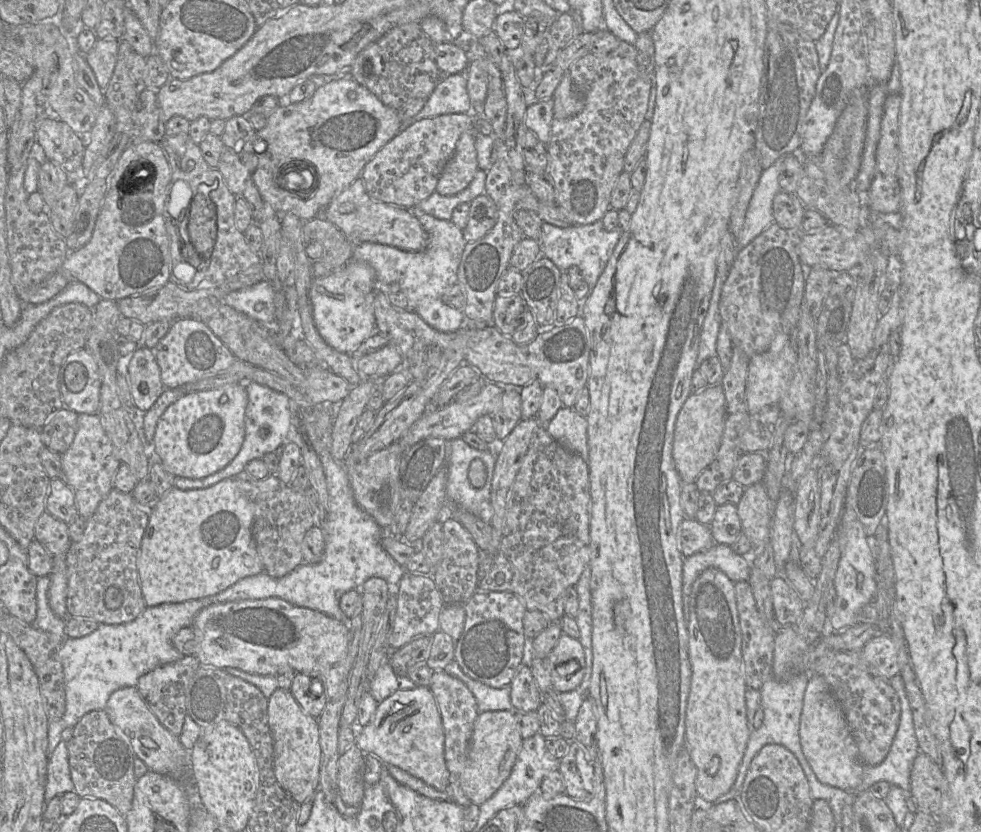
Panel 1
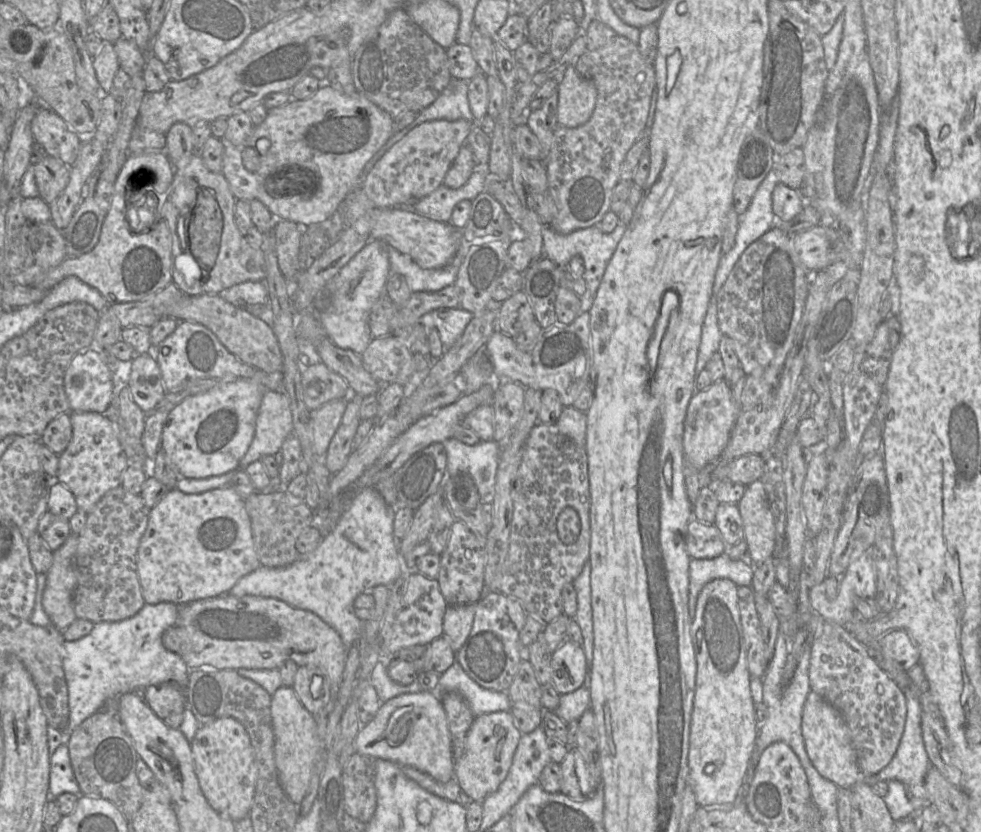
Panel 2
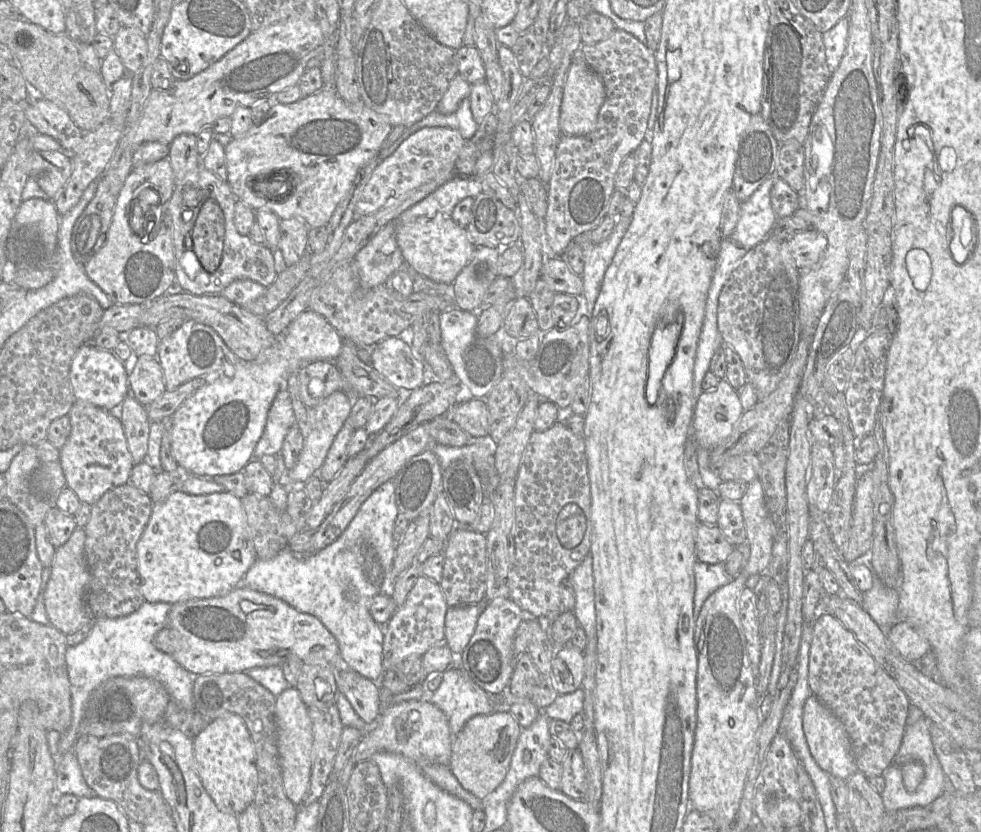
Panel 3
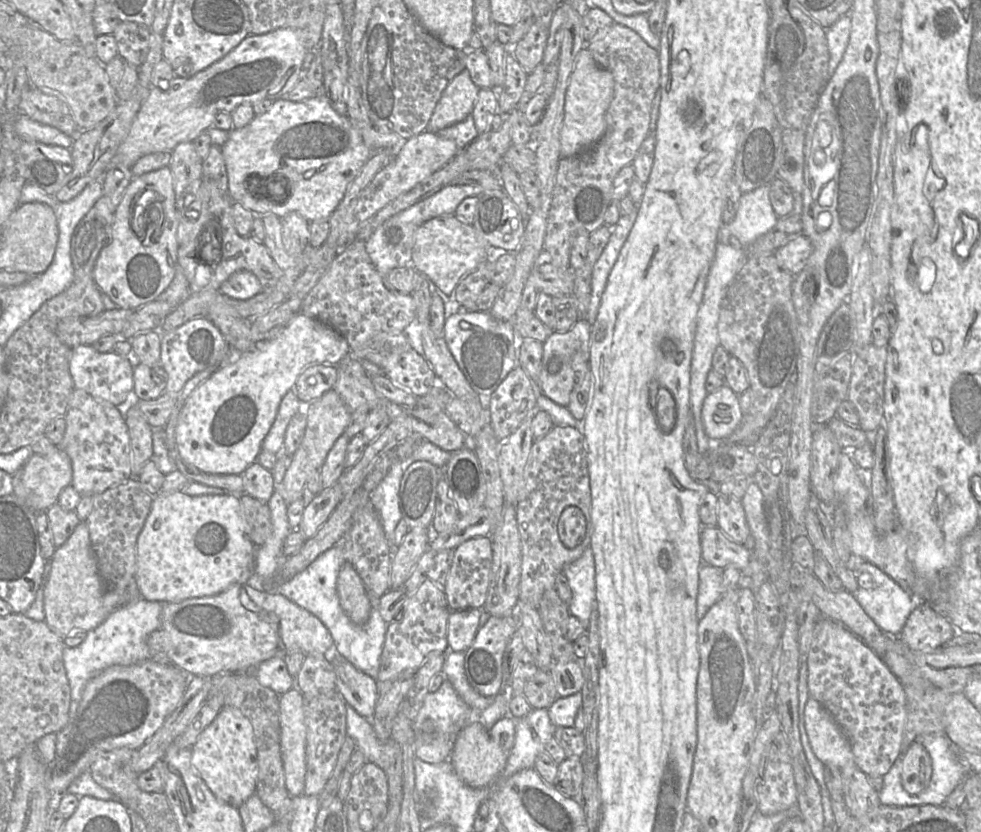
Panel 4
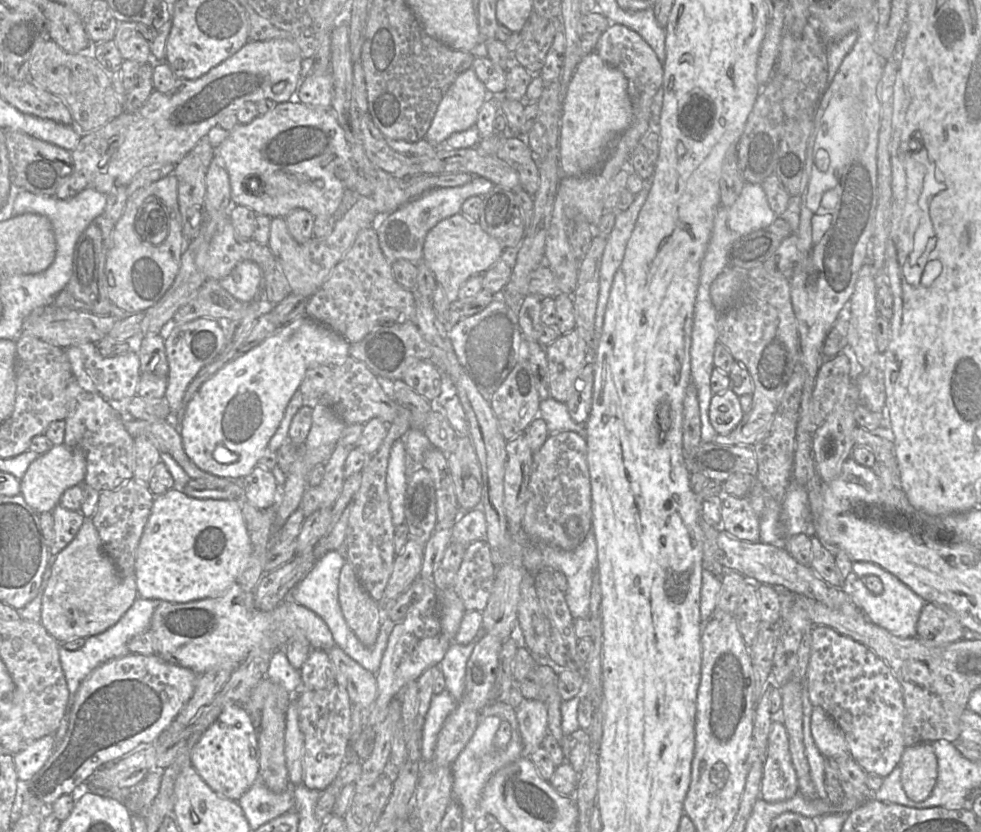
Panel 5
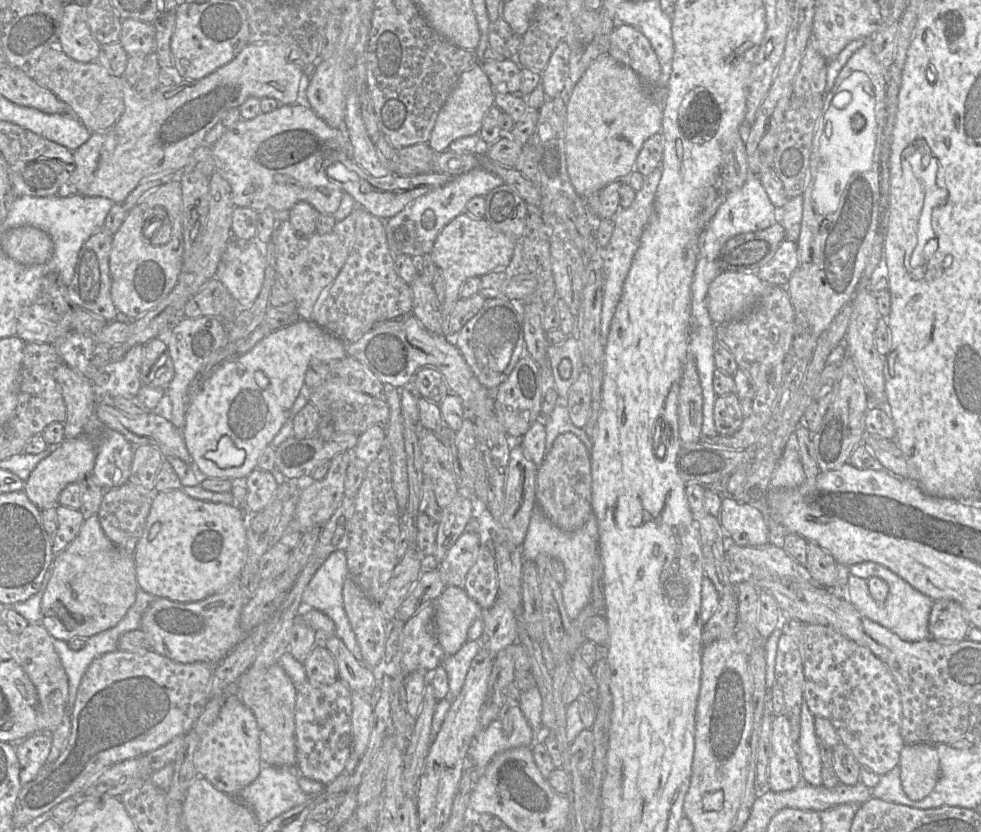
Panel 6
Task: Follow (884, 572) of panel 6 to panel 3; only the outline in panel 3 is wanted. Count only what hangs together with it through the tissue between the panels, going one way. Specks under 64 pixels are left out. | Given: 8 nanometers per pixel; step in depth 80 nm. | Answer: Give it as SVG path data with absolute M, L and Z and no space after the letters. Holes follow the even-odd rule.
M874 576L872 588L863 597L862 608L880 628L889 630L897 623L898 588L887 587Z

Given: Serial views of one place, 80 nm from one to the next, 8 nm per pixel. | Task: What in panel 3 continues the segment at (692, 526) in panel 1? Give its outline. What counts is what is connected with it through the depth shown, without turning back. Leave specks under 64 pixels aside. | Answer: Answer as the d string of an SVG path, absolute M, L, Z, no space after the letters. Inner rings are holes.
M700 523L695 528L695 553L698 561L708 564L724 563L734 546L718 526Z

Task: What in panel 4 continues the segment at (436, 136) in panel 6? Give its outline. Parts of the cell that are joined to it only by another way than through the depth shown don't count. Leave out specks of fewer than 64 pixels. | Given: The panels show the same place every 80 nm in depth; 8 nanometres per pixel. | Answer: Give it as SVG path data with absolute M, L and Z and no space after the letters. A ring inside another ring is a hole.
M467 69L456 75L443 91L425 131L437 133L463 121L472 113L479 90Z

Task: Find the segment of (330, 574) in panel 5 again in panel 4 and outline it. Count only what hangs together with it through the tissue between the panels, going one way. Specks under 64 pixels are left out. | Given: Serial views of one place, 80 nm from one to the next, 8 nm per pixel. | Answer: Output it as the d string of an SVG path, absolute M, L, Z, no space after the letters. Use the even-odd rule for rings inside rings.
M341 541L318 556L307 568L289 581L272 587L265 585L262 588L268 593L277 593L288 598L315 615L332 636L334 642L332 653L346 659L357 669L376 680L388 624L383 620L378 610L380 597L369 589L367 589L367 594L371 603L371 611L365 624L354 624L342 610L336 589L336 581L340 568L347 561L346 548L343 546L343 541Z

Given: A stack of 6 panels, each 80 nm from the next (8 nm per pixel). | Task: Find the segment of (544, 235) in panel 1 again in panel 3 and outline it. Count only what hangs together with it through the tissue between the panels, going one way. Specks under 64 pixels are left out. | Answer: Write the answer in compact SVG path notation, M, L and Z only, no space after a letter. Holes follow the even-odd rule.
M617 217L613 232L599 244L592 243L588 233L581 234L573 240L581 246L583 251L584 272L581 278L584 284L583 295L587 301L586 316L589 318L599 295L605 272L631 221L632 217Z

